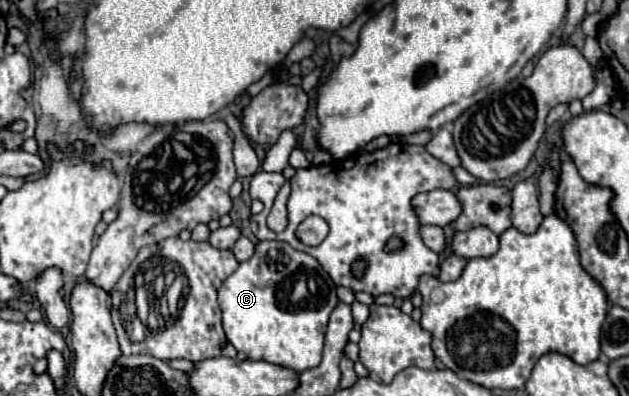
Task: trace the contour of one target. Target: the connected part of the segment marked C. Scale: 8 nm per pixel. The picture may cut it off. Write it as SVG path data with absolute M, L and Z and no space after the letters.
M259 240L255 244L255 254L241 262L239 268L221 284L217 297L223 312L223 330L237 352L247 354L251 360L265 360L293 372L319 366L327 322L337 306L337 294L335 286L327 284L327 288L317 288L317 294L313 294L313 304L277 304L275 294L279 284L295 276L299 270L317 270L319 278L325 282L321 266L309 254L295 252L287 242Z

